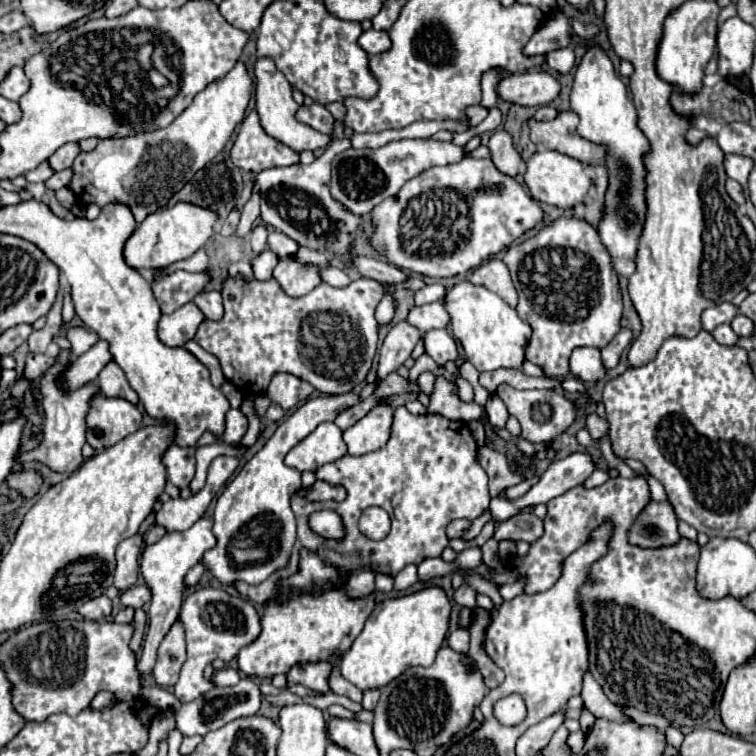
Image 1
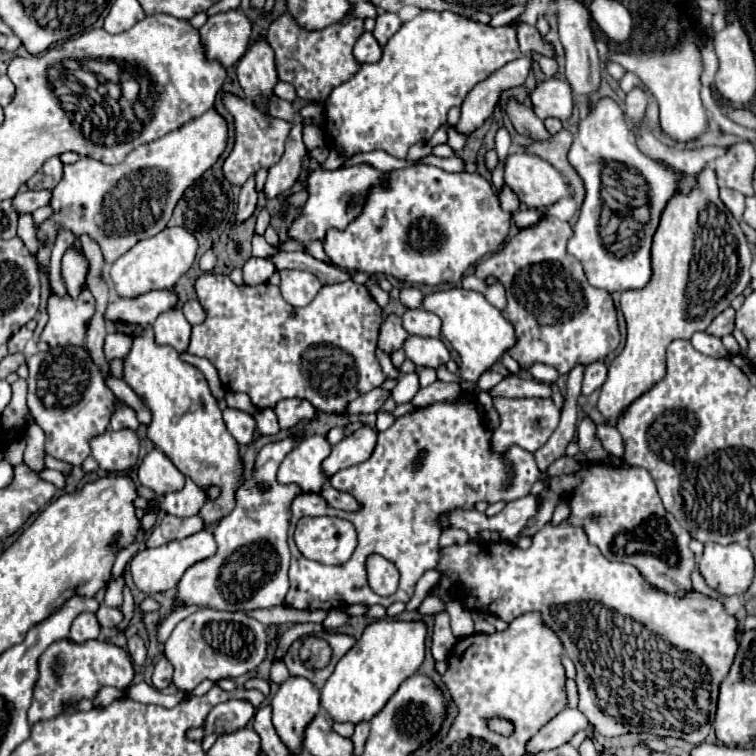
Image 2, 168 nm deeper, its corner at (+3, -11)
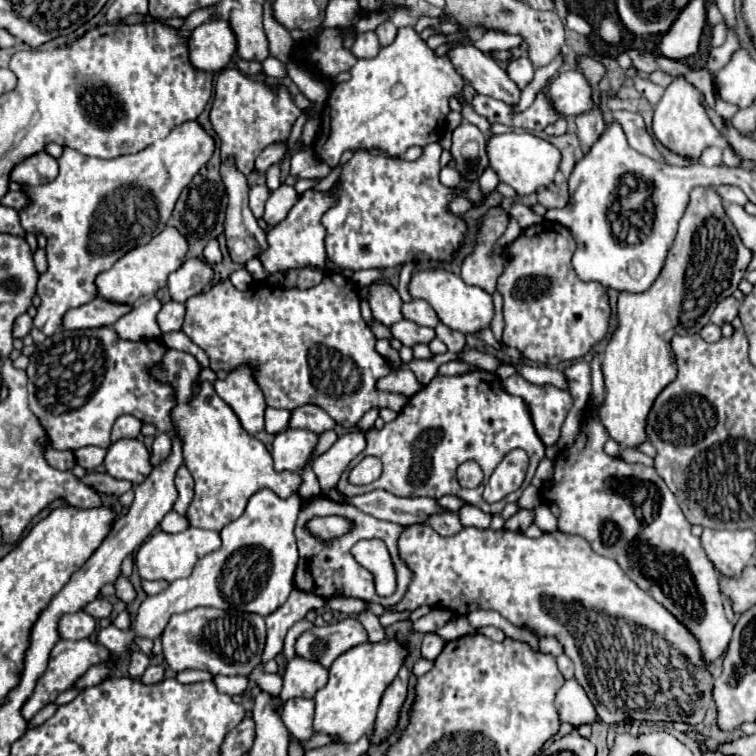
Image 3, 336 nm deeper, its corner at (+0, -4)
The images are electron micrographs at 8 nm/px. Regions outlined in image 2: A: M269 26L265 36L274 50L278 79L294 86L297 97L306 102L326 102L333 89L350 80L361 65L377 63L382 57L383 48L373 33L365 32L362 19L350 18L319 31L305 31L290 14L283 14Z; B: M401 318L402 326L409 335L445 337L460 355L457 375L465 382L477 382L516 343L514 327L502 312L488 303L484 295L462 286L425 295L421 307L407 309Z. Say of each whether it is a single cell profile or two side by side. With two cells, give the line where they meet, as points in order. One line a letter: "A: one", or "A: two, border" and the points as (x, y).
A: two, border (365, 32), (355, 41), (352, 48), (353, 57), (360, 66)
B: two, border (421, 307), (431, 311), (441, 321), (440, 334), (442, 336)

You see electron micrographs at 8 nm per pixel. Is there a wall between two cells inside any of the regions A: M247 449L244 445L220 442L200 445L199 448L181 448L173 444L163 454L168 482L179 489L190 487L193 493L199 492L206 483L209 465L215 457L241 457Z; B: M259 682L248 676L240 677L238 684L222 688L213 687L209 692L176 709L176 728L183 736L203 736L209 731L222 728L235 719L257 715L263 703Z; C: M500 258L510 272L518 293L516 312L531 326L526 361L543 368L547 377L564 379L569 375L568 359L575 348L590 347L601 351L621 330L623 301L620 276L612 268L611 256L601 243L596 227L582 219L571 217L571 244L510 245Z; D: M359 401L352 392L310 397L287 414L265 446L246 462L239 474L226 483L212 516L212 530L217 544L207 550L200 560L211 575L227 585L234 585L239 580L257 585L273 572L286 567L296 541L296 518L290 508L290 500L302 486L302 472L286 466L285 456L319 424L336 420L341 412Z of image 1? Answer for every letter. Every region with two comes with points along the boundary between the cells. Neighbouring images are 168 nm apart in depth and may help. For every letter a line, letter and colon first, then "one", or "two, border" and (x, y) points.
A: two, border (197, 448), (195, 451), (194, 476), (189, 484), (190, 486)
B: one
C: one
D: one

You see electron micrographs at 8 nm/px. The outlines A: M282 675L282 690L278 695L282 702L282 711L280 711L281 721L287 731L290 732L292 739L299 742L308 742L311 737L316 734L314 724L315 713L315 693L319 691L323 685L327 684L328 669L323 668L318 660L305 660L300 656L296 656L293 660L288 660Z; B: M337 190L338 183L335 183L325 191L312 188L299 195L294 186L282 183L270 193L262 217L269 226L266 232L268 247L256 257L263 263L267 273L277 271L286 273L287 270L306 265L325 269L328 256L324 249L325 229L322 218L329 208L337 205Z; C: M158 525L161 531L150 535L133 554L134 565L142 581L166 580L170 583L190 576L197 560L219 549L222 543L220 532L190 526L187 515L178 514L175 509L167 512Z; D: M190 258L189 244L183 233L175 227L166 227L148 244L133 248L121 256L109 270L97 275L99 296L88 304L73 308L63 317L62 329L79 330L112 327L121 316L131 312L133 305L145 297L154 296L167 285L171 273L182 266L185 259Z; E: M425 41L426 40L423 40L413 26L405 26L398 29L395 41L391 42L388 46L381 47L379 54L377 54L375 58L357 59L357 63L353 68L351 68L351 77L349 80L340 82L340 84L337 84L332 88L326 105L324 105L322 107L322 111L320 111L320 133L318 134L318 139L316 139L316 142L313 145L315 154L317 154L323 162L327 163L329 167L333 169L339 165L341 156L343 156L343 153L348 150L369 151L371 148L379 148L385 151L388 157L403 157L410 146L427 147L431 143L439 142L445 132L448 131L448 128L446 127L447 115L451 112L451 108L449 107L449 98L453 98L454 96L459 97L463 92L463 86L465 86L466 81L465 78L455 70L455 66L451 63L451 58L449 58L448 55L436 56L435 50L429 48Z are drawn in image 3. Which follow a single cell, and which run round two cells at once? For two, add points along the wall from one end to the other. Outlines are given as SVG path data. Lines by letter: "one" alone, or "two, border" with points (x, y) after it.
A: two, border (313, 699), (298, 696), (288, 699), (282, 705)
B: two, border (300, 195), (282, 220), (269, 229)
C: two, border (189, 524), (181, 531), (173, 533), (161, 531)
D: two, border (99, 296), (116, 301), (132, 305)
E: one

